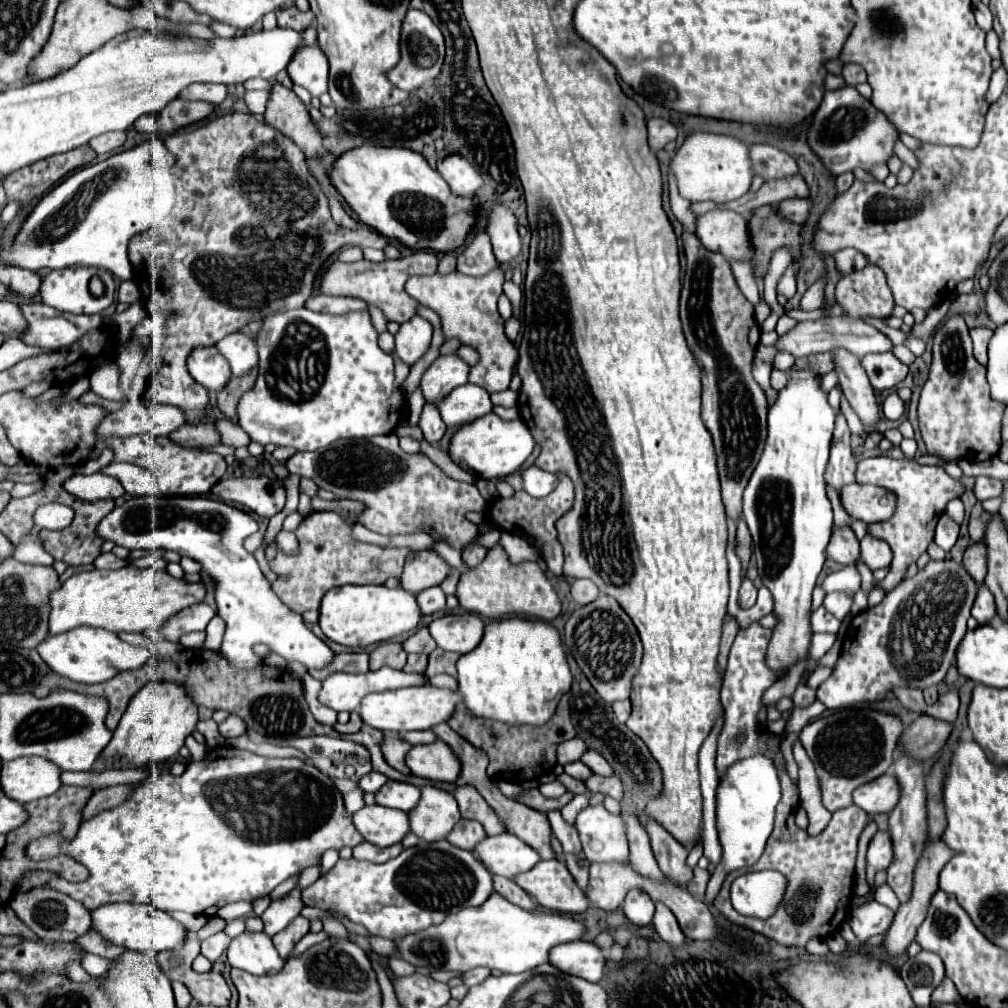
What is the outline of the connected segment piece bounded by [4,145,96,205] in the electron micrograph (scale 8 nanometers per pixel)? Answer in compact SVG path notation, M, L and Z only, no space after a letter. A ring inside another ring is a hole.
M82 145L82 149L72 149L70 153L58 153L58 157L48 157L46 161L26 165L18 169L18 173L10 173L10 177L6 177L6 197L8 201L16 199L28 205L32 199L42 197L58 179L74 169L90 165L94 159L96 153L88 145Z

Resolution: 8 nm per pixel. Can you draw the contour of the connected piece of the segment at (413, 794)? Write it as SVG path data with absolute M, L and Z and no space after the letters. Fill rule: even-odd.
M388 779L386 785L382 785L382 789L376 791L376 803L382 807L392 807L392 809L400 809L400 811L410 811L414 809L414 805L420 799L420 789L404 783L404 781L392 781Z

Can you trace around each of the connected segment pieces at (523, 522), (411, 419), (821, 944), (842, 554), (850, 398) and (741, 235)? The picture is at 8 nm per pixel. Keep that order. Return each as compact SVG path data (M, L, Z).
M560 475L560 485L550 495L546 495L542 499L534 499L524 491L516 491L514 497L510 497L510 499L496 499L494 503L490 503L490 517L492 517L490 521L492 521L492 525L496 525L504 531L512 529L512 531L520 533L522 537L526 537L526 541L530 541L532 545L538 545L538 549L542 549L542 555L548 563L548 569L560 577L564 557L562 557L562 545L556 539L558 533L556 533L554 523L566 511L570 511L572 503L574 503L574 485L566 475Z
M416 389L410 397L408 397L408 421L406 425L416 425L418 423L418 417L420 417L420 411L424 407L424 397L420 393L420 389Z
M814 939L814 941L806 943L804 949L806 949L806 953L810 953L810 955L826 955L826 953L830 951L824 939Z
M834 527L826 555L842 565L852 565L860 559L860 543L850 527Z
M832 349L832 355L834 355L834 371L840 379L846 401L852 405L862 425L876 427L880 421L878 399L872 385L868 383L860 359L854 353L846 353L846 349Z
M710 211L698 217L696 237L712 253L722 253L728 261L748 261L754 263L754 249L750 249L750 231L746 229L746 219L734 211Z

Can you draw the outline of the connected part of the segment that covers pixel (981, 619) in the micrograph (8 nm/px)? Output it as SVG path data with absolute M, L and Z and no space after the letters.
M982 585L980 591L978 591L978 597L976 597L974 607L972 607L972 617L974 617L978 623L982 623L982 625L986 625L986 621L990 621L990 619L996 617L994 597L992 597L992 593L988 591L986 585Z

